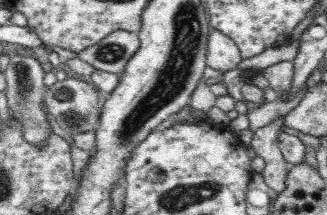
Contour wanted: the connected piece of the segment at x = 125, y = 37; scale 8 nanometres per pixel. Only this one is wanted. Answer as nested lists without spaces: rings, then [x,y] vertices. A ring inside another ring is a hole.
[[[117,30],[96,45],[80,51],[78,58],[94,66],[96,70],[122,74],[128,61],[140,49],[140,39],[136,32]]]

